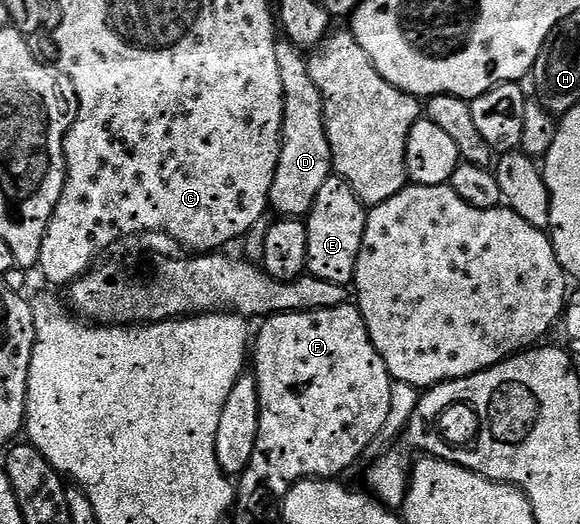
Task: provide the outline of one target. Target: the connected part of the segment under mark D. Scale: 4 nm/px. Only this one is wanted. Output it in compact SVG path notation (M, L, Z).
M287 41L277 42L278 73L282 76L282 89L284 90L284 127L280 130L280 156L278 157L278 169L274 173L274 185L270 185L268 194L269 208L277 216L285 219L304 219L309 209L314 205L314 199L326 185L326 181L333 178L332 154L330 153L330 141L326 137L326 125L324 124L324 102L322 93L318 93L318 85L310 77L308 60L305 52Z

